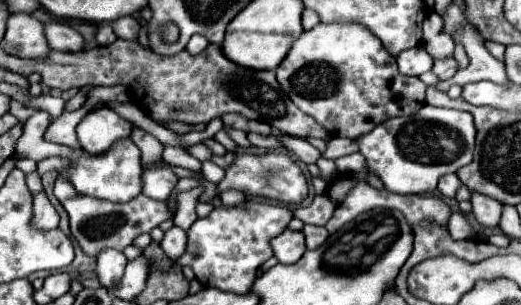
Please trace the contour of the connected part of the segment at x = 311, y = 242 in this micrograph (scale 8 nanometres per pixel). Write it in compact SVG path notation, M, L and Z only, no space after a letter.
M305 226L303 234L307 238L307 250L319 248L327 240L327 236L329 236L329 232L323 226Z

